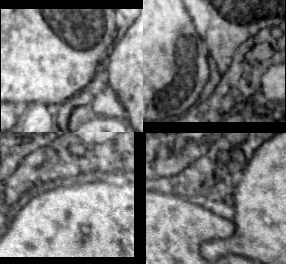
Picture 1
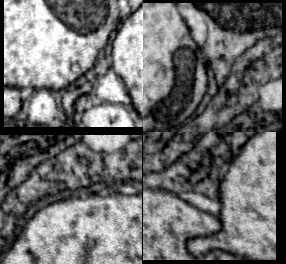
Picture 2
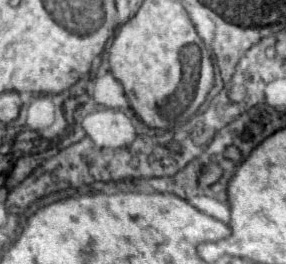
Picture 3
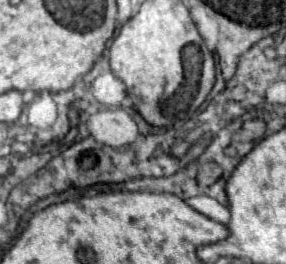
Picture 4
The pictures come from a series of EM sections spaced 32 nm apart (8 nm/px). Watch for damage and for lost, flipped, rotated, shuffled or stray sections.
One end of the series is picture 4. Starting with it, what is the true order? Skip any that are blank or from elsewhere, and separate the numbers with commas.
4, 3, 2, 1

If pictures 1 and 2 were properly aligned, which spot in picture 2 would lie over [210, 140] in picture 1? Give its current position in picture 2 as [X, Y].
[198, 136]

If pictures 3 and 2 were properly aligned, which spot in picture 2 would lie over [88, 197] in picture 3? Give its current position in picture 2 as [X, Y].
[86, 200]

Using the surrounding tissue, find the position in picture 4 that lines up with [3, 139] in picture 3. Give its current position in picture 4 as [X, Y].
[3, 139]

